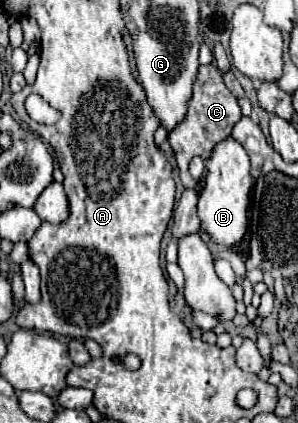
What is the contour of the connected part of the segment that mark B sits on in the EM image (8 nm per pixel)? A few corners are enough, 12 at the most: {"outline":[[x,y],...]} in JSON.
{"outline":[[227,138],[207,160],[201,230],[235,252],[247,232],[249,156]]}

